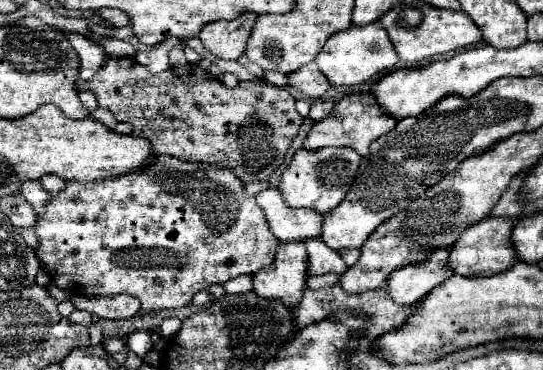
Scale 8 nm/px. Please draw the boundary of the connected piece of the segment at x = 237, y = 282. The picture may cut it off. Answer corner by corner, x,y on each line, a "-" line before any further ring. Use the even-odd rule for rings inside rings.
235,277
231,279
227,285
225,285
225,291
227,293
245,293
245,291
251,291
253,289
253,283
251,283
251,277

